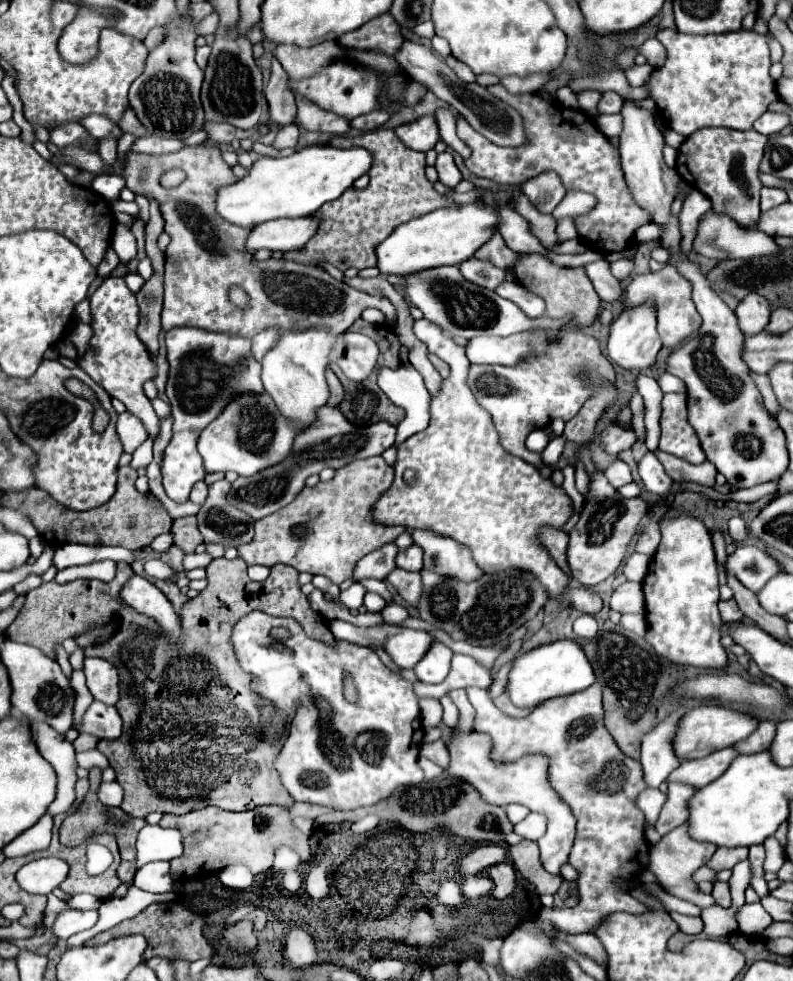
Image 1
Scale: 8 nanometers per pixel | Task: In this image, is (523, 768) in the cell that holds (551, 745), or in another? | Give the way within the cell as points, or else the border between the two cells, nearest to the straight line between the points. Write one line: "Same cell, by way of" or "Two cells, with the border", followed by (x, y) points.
Two cells, with the border (493, 743), (492, 757), (499, 762), (518, 760), (524, 755), (537, 752), (549, 755), (551, 759), (549, 780), (557, 792)

